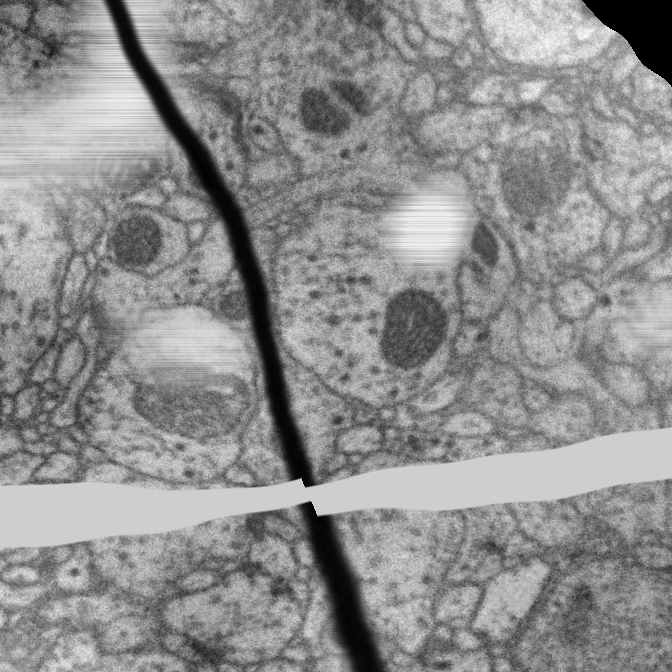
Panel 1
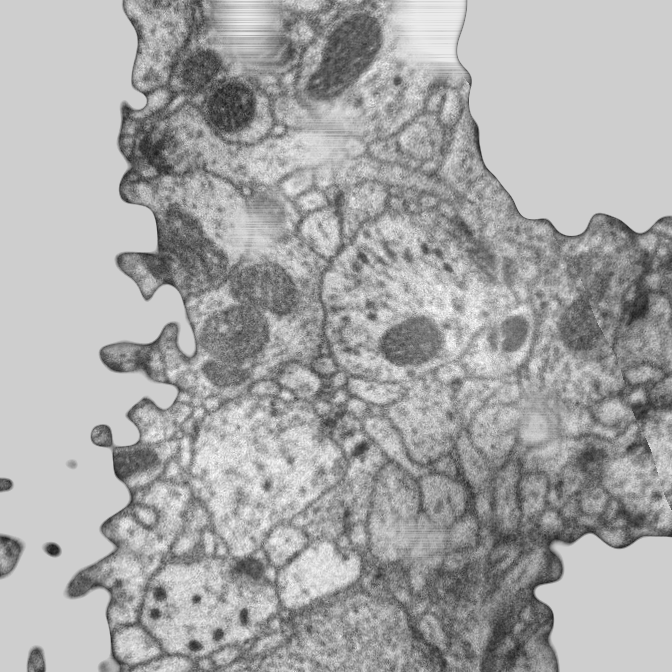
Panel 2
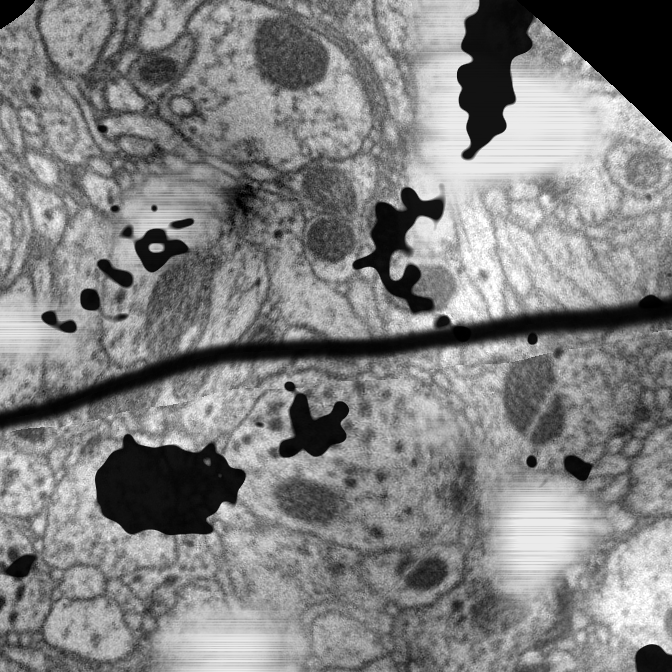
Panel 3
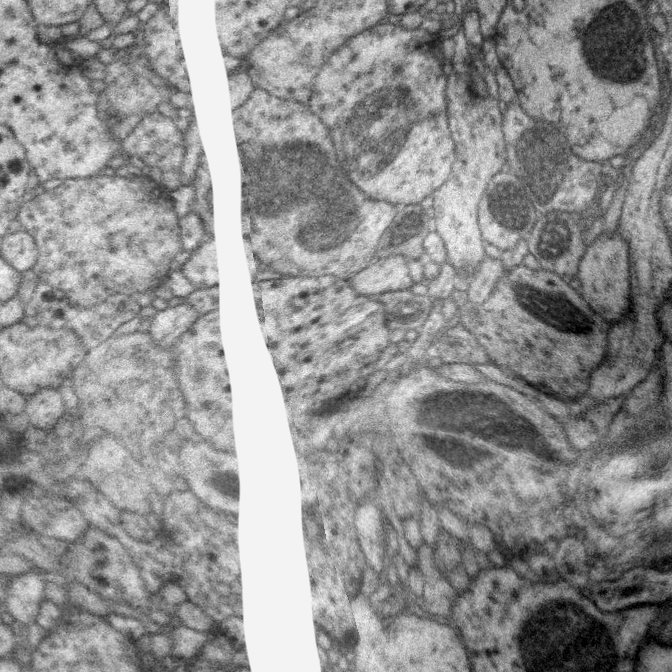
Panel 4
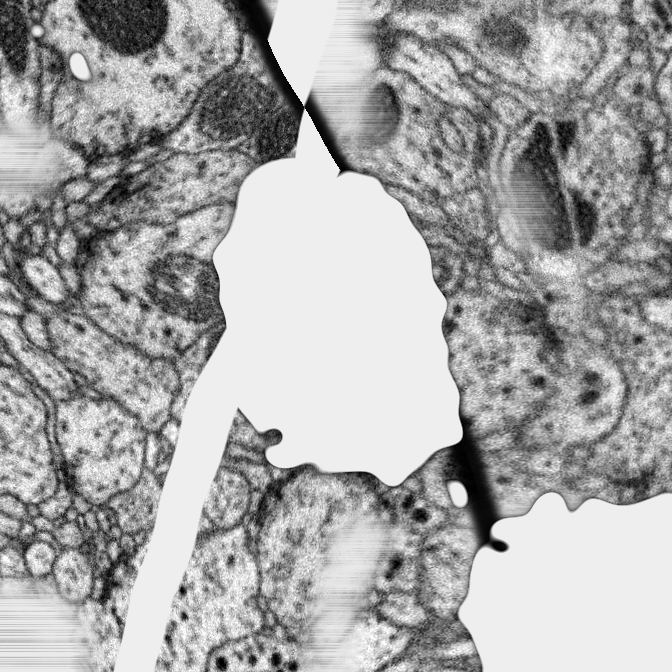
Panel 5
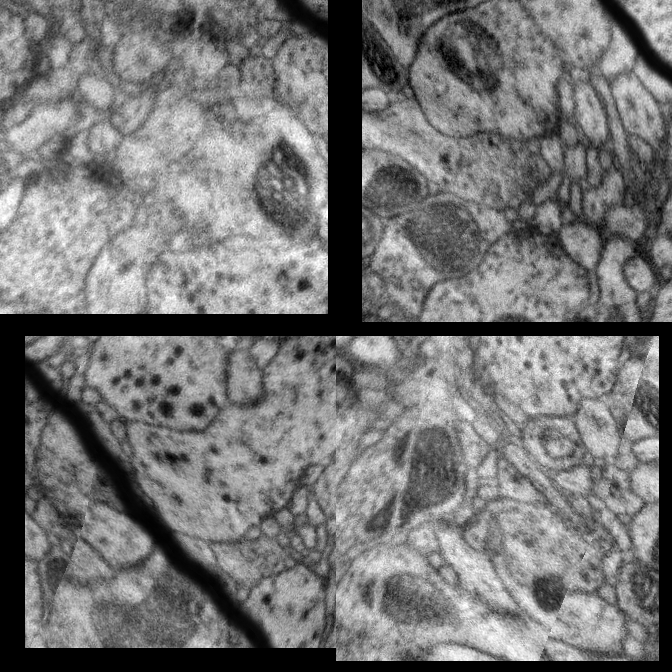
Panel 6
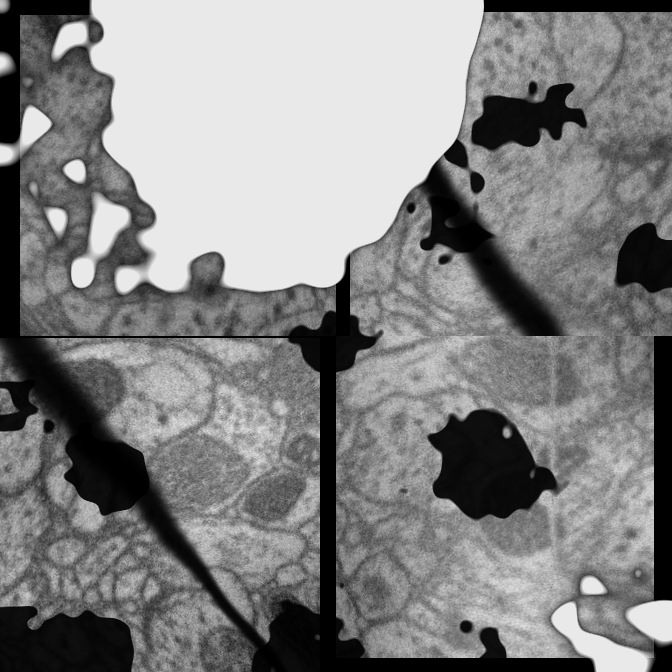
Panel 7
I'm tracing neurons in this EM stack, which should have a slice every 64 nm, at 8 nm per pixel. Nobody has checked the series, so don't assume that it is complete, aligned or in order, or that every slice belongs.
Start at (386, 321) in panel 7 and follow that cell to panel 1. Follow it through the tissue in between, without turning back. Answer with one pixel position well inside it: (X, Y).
(511, 596)

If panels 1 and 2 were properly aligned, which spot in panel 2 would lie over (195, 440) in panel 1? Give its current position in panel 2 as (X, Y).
(155, 280)

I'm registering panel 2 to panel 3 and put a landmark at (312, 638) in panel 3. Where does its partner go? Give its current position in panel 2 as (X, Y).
(477, 447)

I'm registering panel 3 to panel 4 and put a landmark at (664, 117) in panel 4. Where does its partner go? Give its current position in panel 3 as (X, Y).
(370, 66)

